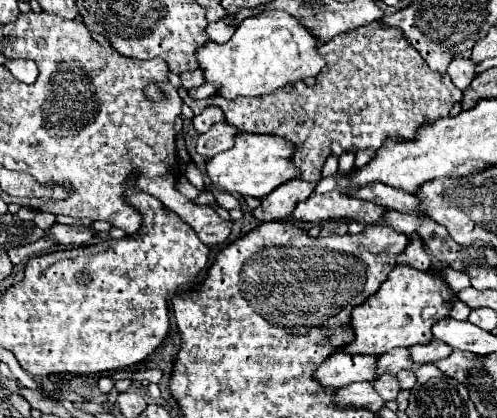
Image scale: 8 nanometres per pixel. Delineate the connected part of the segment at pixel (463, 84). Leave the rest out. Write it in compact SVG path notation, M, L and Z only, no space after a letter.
M456 58L450 62L448 66L448 76L452 78L452 82L456 84L456 88L466 90L472 82L472 78L476 76L476 62L472 62L470 58Z

